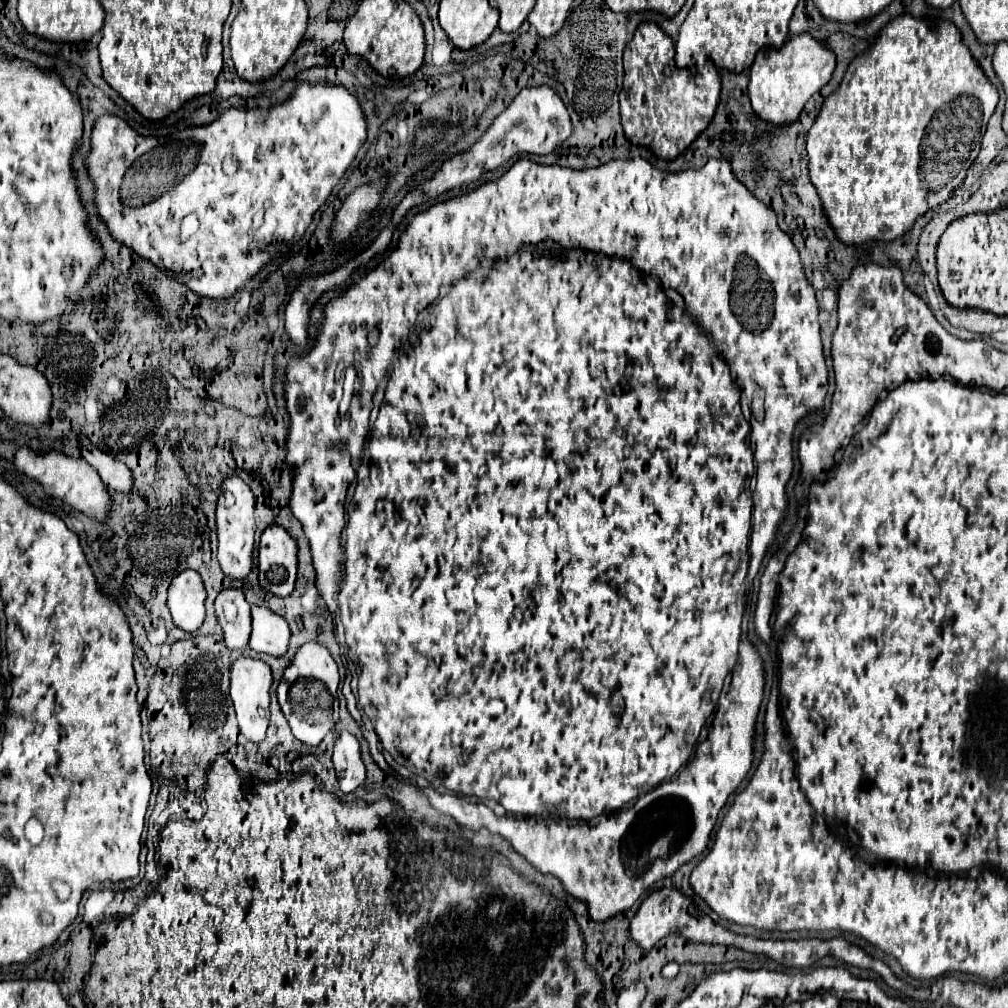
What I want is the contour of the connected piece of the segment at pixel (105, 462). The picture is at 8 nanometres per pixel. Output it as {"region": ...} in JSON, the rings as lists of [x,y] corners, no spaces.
{"region":[[[79,435],[79,447],[81,447],[83,459],[97,469],[99,477],[103,479],[103,483],[107,487],[111,487],[115,491],[129,491],[131,489],[133,477],[131,477],[131,471],[127,469],[127,465],[123,461],[117,461],[111,455],[103,453],[85,435]]]}

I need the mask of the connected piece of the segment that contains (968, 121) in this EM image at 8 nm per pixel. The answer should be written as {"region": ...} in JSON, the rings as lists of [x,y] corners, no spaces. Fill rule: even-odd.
{"region":[[[901,15],[901,17],[893,19],[889,25],[883,27],[883,31],[879,33],[879,37],[868,50],[851,61],[851,65],[845,71],[845,77],[843,77],[841,85],[837,87],[835,93],[831,93],[831,97],[825,99],[813,127],[807,133],[809,179],[811,179],[811,183],[815,185],[819,197],[821,197],[823,211],[827,215],[829,225],[833,227],[837,239],[845,245],[861,245],[869,239],[891,241],[891,239],[911,231],[917,217],[925,215],[933,207],[945,203],[951,197],[951,193],[963,183],[965,175],[961,175],[961,173],[965,173],[965,169],[969,169],[973,165],[973,161],[977,159],[977,155],[981,151],[981,139],[985,135],[987,121],[993,115],[995,105],[999,101],[997,87],[987,79],[983,69],[971,57],[969,49],[961,41],[959,29],[951,21],[941,21],[941,23],[933,25],[933,23],[927,23],[923,19],[915,19],[911,15]]]}

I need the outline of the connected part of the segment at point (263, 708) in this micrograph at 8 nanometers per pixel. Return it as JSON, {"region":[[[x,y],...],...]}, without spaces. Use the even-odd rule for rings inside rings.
{"region":[[[239,657],[231,663],[229,671],[231,681],[231,699],[237,711],[241,733],[251,739],[253,743],[259,743],[265,739],[265,731],[269,725],[269,687],[271,687],[271,669],[267,663],[251,657]]]}

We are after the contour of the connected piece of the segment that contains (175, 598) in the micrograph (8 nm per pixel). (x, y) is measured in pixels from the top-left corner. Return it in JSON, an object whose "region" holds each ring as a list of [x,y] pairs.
{"region":[[[185,569],[169,585],[167,607],[173,623],[183,631],[197,631],[205,619],[205,587],[197,571]]]}

